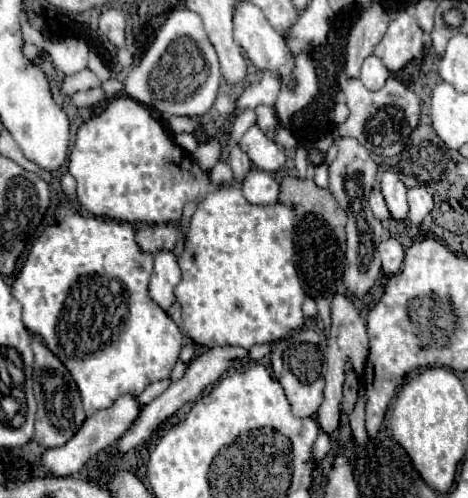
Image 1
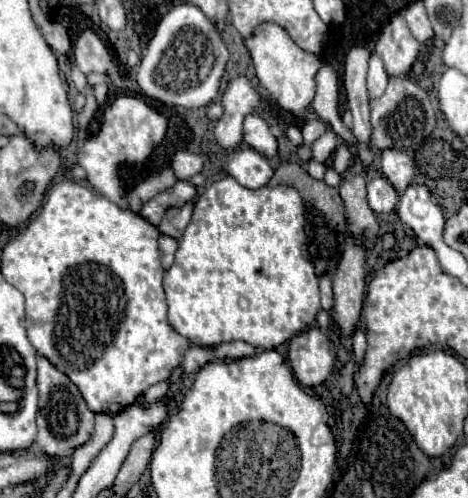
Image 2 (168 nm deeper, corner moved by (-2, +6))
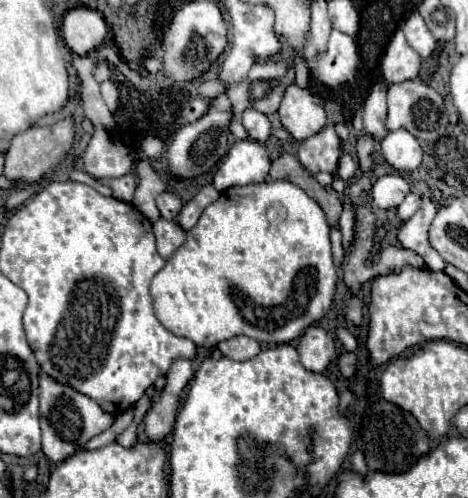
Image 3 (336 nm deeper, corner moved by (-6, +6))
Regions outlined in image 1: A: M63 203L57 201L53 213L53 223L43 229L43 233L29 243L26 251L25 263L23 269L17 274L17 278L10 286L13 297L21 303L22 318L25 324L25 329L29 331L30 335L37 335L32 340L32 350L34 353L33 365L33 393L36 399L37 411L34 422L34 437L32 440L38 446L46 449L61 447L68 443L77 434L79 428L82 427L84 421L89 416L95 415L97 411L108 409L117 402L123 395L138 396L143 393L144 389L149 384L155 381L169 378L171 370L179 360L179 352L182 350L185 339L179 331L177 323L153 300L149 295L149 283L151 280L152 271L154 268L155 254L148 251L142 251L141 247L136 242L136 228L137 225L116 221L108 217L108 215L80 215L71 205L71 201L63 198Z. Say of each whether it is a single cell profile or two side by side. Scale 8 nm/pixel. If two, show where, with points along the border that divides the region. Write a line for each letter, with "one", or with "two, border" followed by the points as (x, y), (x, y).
A: two, border (36, 336), (56, 356), (69, 373), (76, 385), (86, 417)

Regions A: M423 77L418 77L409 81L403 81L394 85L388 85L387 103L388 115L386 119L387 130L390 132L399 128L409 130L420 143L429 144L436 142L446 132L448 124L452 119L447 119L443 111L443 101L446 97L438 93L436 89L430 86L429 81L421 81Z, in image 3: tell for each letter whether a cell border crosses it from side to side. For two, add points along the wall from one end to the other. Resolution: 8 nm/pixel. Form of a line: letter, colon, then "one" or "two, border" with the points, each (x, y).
A: one

